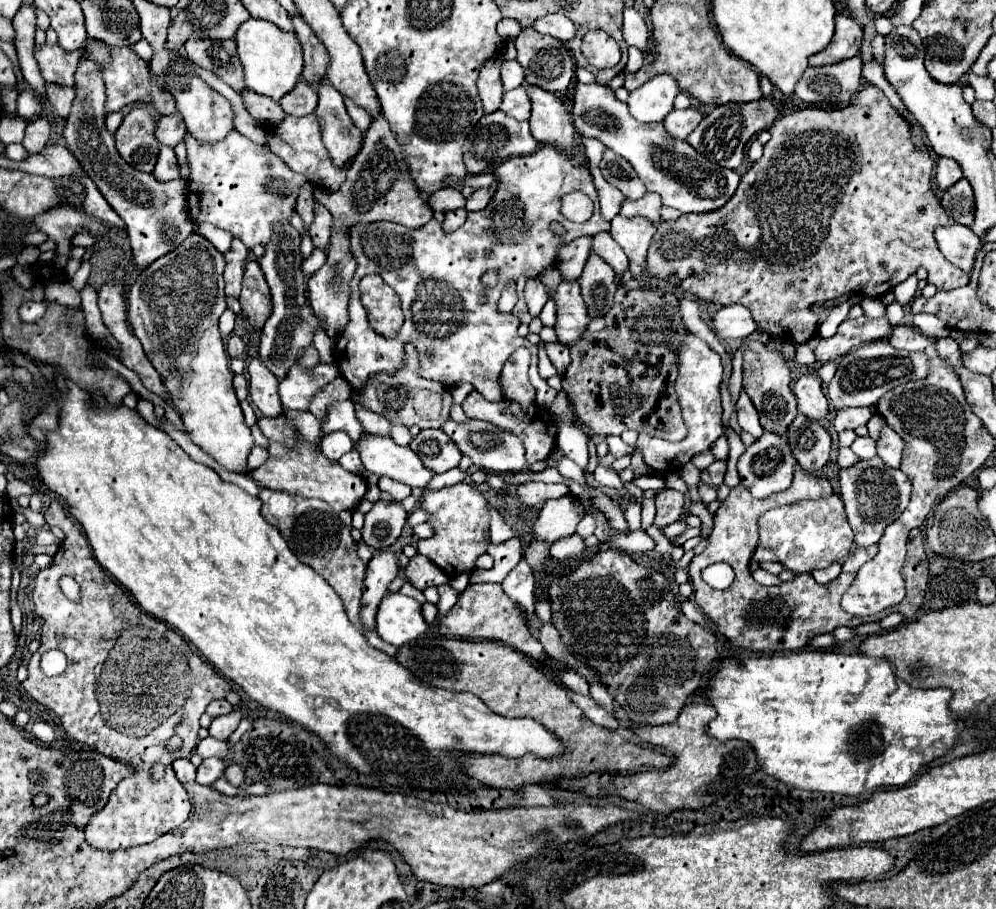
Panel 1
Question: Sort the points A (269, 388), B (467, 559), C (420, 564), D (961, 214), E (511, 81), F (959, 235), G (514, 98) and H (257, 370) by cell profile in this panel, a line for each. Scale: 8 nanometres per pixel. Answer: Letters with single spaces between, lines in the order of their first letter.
A H
B
C
D
E
F
G

